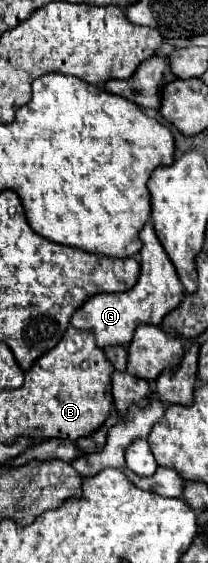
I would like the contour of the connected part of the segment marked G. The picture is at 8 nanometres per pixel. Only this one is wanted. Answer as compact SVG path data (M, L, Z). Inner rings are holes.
M145 223L139 231L139 237L143 241L141 255L141 275L133 289L123 293L97 293L93 295L83 307L79 307L71 319L71 325L83 331L89 331L99 347L105 345L129 345L133 331L139 323L153 323L159 325L161 319L177 307L177 301L181 301L183 285L175 273L175 267L171 267L171 259L167 257L163 245L159 243L155 229L151 223Z

